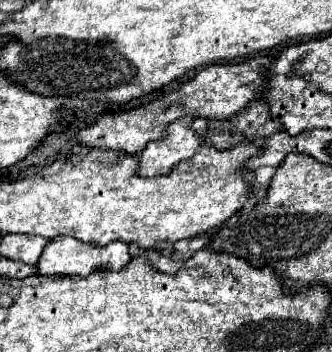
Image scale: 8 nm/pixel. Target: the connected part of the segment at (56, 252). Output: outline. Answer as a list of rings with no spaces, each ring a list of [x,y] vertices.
[[[58,236],[56,240],[50,240],[50,244],[44,248],[38,268],[40,274],[44,276],[88,276],[94,270],[122,270],[130,262],[130,252],[128,252],[128,242],[116,240],[108,246],[94,246],[94,244],[84,244],[72,236]]]

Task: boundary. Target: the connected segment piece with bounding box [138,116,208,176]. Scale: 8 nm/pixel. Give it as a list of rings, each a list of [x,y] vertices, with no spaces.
[[[196,116],[196,122],[184,118],[172,122],[164,138],[150,142],[140,154],[140,176],[168,176],[178,162],[192,158],[206,142],[206,122],[202,116]]]

